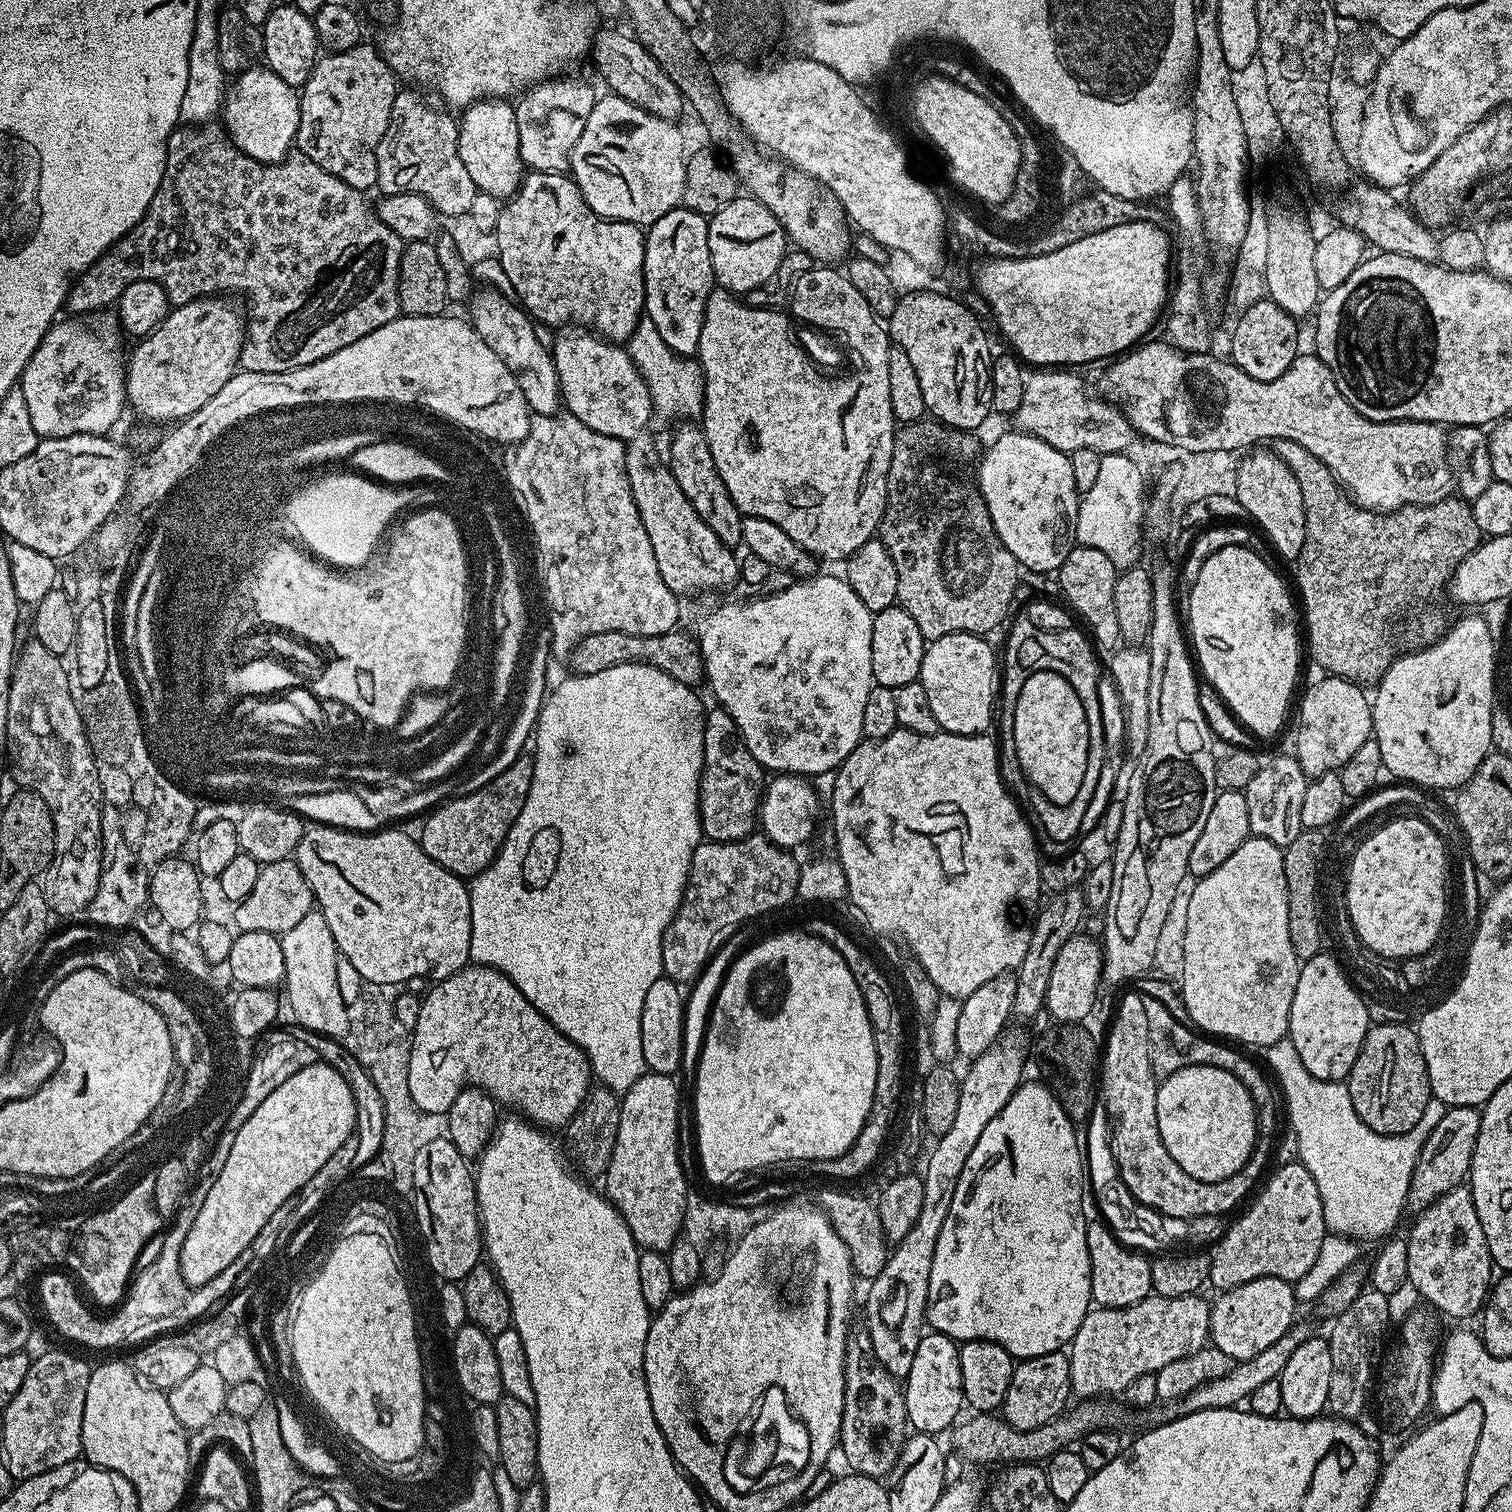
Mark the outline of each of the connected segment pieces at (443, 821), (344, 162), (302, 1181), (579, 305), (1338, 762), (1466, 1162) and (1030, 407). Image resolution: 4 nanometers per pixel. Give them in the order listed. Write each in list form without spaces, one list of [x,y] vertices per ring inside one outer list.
[[[522,754],[510,766],[506,766],[506,770],[502,770],[494,782],[486,782],[482,790],[457,795],[457,800],[448,800],[429,811],[424,829],[418,832],[422,850],[426,850],[426,854],[438,862],[438,866],[461,878],[477,876],[489,868],[510,834],[518,814],[522,814],[522,806],[526,802],[526,794],[530,794],[530,782],[534,778],[532,761],[531,755]]]
[[[362,42],[350,50],[321,55],[299,93],[300,125],[296,131],[295,147],[303,155],[318,162],[322,170],[334,174],[334,178],[361,190],[375,189],[376,148],[380,145],[382,135],[381,122],[386,122],[390,118],[397,91],[398,77],[384,60],[379,47],[372,45],[371,48],[368,42]]]
[[[317,1062],[298,1070],[298,1074],[290,1074],[290,1078],[286,1078],[278,1090],[271,1092],[266,1102],[262,1102],[262,1106],[258,1106],[258,1110],[254,1110],[246,1122],[242,1122],[234,1137],[234,1144],[224,1156],[224,1165],[212,1180],[210,1194],[200,1200],[201,1209],[182,1243],[180,1254],[181,1276],[189,1286],[195,1289],[209,1284],[230,1267],[243,1251],[249,1250],[258,1232],[273,1217],[278,1206],[302,1190],[327,1160],[339,1152],[347,1140],[353,1139],[355,1130],[354,1094],[338,1070]]]
[[[529,171],[520,181],[507,203],[501,207],[496,233],[498,234],[498,250],[500,251],[498,259],[502,270],[506,272],[510,280],[515,299],[519,301],[533,321],[539,322],[541,325],[543,325],[542,323],[549,324],[552,330],[560,330],[565,326],[591,326],[605,340],[613,342],[626,342],[632,337],[644,312],[644,238],[646,232],[641,225],[618,222],[617,220],[603,220],[601,216],[594,214],[594,210],[590,210],[586,198],[582,198],[582,194],[571,175],[563,172]]]
[[[1331,674],[1323,677],[1304,696],[1300,704],[1300,729],[1296,732],[1294,755],[1308,777],[1340,769],[1362,746],[1373,739],[1372,705],[1361,685]]]
[[[1472,1107],[1445,1109],[1442,1119],[1435,1126],[1416,1160],[1411,1175],[1406,1206],[1413,1213],[1420,1213],[1433,1204],[1442,1194],[1459,1187],[1469,1175],[1472,1167],[1474,1146],[1477,1145],[1478,1130],[1481,1129],[1481,1111]]]
[[[1036,370],[1024,381],[1022,402],[1014,414],[1015,427],[1021,432],[1042,438],[1054,450],[1094,450],[1098,453],[1129,451],[1134,429],[1119,406],[1101,398],[1088,396],[1084,380],[1072,370]]]

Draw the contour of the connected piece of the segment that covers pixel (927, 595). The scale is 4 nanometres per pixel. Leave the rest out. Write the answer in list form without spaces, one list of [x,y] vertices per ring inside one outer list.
[[[917,422],[915,424],[905,424],[896,433],[894,442],[894,454],[890,462],[890,474],[888,475],[888,505],[884,511],[884,517],[880,519],[878,529],[878,539],[890,550],[890,558],[894,558],[894,566],[898,570],[898,594],[896,599],[899,607],[904,608],[918,622],[918,630],[923,634],[925,641],[931,642],[942,638],[946,634],[958,634],[959,632],[969,632],[975,636],[984,636],[992,632],[1004,620],[1004,615],[1008,612],[1008,607],[1012,604],[1012,599],[1016,596],[1016,583],[1020,580],[1022,569],[1020,564],[1006,550],[1006,546],[998,538],[998,534],[992,525],[990,514],[986,510],[986,502],[981,498],[975,483],[959,480],[956,476],[951,476],[948,472],[940,472],[936,465],[936,460],[932,457],[932,452],[945,452],[948,456],[961,456],[962,459],[968,460],[972,455],[975,457],[976,440],[972,434],[961,434],[939,422]]]

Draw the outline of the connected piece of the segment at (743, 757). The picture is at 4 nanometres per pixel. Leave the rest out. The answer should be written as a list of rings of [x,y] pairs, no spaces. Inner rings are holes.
[[[719,706],[707,709],[704,717],[704,768],[700,771],[700,830],[709,841],[717,844],[745,840],[753,835],[760,814],[760,799],[764,797],[766,769],[746,750],[730,714]]]

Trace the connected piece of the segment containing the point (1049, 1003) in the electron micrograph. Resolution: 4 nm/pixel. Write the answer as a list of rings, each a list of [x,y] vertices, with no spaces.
[[[1085,934],[1071,936],[1058,950],[1058,958],[1054,958],[1054,966],[1050,970],[1050,978],[1046,986],[1044,1007],[1053,1021],[1062,1024],[1079,1024],[1087,1021],[1092,1007],[1096,1004],[1096,991],[1102,988],[1104,975],[1104,950],[1093,937]]]

